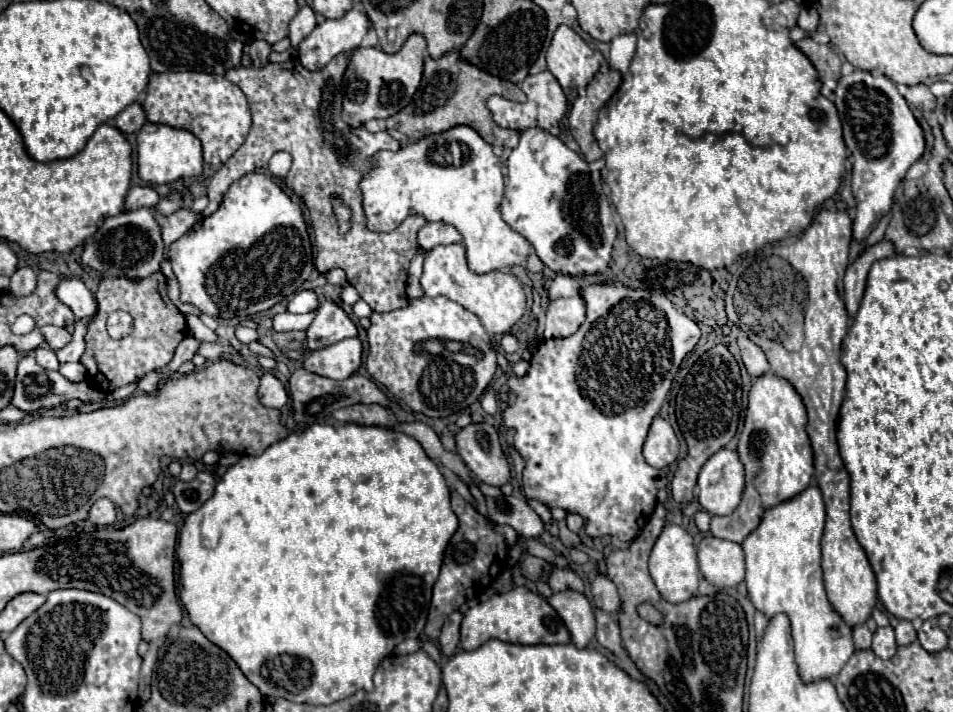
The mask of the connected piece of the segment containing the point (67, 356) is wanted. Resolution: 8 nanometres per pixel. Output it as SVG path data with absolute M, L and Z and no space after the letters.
M95 313L93 316L83 318L76 323L75 330L72 334L72 341L67 344L65 348L61 348L57 351L59 363L80 361L80 358L85 351L84 337L87 332L87 326L93 321L93 318L95 318L96 315L97 313Z

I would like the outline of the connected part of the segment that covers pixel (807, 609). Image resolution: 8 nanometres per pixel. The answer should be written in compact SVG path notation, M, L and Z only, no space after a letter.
M809 486L797 496L767 508L761 524L743 540L747 574L745 584L751 602L767 618L785 612L791 620L795 660L803 680L819 680L837 674L855 652L851 630L831 608L821 574L821 536L825 526L825 504L821 490Z

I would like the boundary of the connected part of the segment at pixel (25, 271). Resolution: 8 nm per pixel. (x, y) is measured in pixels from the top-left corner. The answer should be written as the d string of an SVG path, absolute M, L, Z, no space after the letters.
M29 266L19 268L11 278L9 292L13 292L15 296L27 296L29 292L33 292L33 288L37 288L37 274Z

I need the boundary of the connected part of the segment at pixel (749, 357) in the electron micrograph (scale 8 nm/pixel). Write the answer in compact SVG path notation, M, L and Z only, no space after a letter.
M745 332L737 334L737 344L741 348L741 358L743 358L743 364L745 364L747 372L751 374L751 378L757 378L757 376L769 372L769 362L765 358L765 352L761 352L761 348L757 348L757 344L753 344L749 340L749 336L745 336Z

